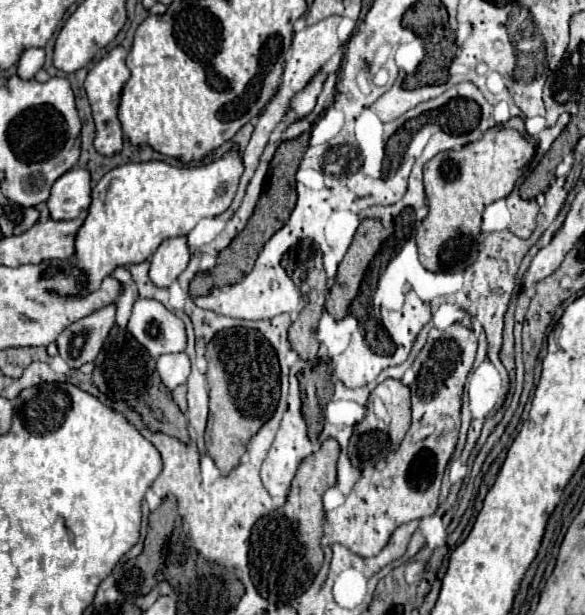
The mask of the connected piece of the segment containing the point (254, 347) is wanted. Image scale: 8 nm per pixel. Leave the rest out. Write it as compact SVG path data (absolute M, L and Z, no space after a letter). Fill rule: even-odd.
M228 328L218 332L206 350L208 386L210 386L210 416L206 426L206 450L220 468L228 474L246 450L246 442L274 414L280 398L280 366L272 344L250 328Z

